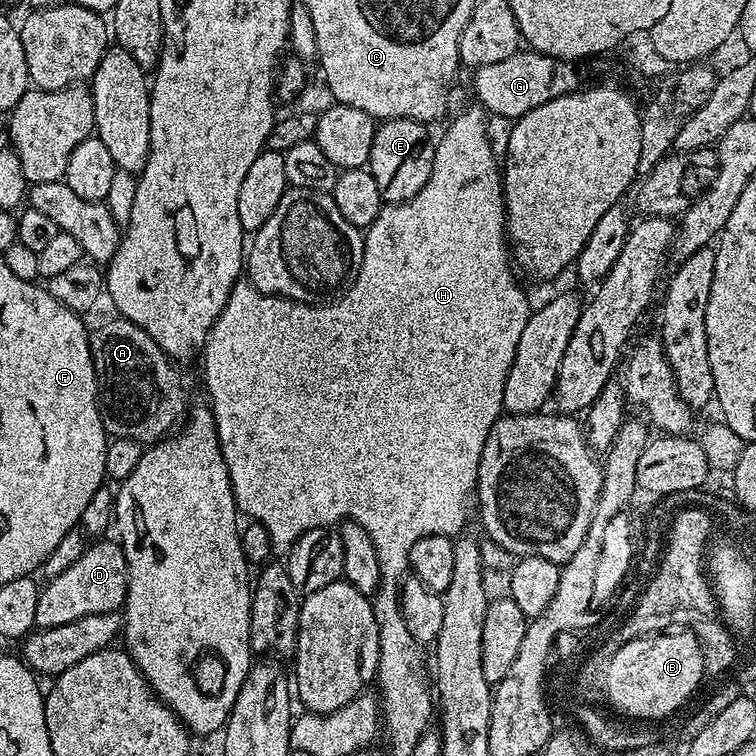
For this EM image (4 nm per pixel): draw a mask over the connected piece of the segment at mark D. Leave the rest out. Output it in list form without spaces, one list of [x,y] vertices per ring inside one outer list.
[[[100,538],[89,543],[84,549],[82,558],[78,558],[74,566],[62,570],[58,578],[47,581],[41,587],[36,615],[37,629],[66,626],[78,618],[120,612],[123,609],[128,589],[126,554],[115,539],[108,539]]]

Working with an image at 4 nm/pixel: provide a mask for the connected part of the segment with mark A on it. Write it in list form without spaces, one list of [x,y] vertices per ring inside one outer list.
[[[115,319],[106,321],[101,328],[93,327],[88,337],[100,391],[98,403],[102,426],[109,437],[121,436],[138,440],[145,446],[151,446],[157,440],[165,439],[175,429],[172,427],[176,423],[179,425],[185,419],[184,388],[180,385],[179,374],[176,373],[177,365],[156,345],[154,338],[150,338],[146,330],[142,330],[136,324],[131,324],[128,320]]]

